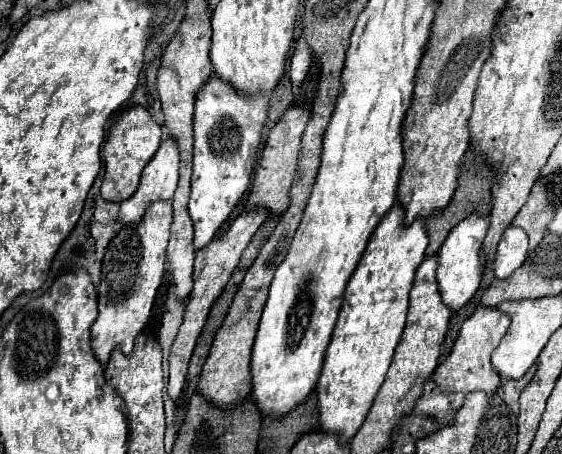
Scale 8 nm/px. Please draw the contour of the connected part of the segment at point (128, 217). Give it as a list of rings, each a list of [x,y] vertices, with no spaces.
[[[173,136],[165,138],[149,160],[141,174],[141,184],[137,192],[121,202],[119,218],[123,224],[137,222],[145,214],[145,208],[155,200],[171,200],[177,188],[177,172],[179,172],[179,148]]]

